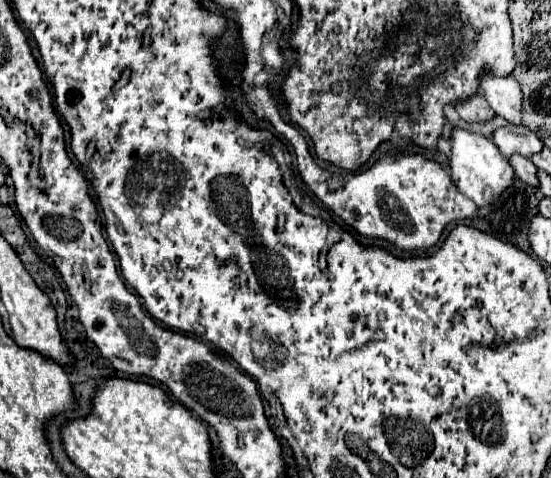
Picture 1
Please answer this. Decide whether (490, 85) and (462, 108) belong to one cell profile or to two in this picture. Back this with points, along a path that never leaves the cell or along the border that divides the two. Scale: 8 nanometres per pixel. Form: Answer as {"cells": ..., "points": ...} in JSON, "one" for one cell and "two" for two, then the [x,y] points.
{"cells":"two","points":[[479,93],[483,95],[483,97],[487,100],[487,103],[489,103],[489,107],[491,107],[491,109],[496,113],[496,116]]}

